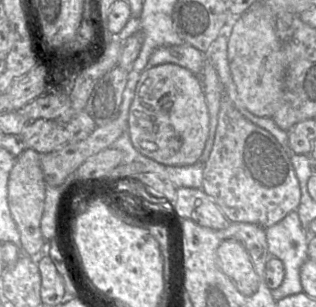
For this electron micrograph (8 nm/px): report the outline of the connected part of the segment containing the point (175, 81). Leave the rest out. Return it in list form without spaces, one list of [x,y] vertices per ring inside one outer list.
[[[172,63],[145,69],[130,105],[128,130],[134,148],[145,157],[168,166],[197,163],[209,135],[209,113],[200,77]]]

